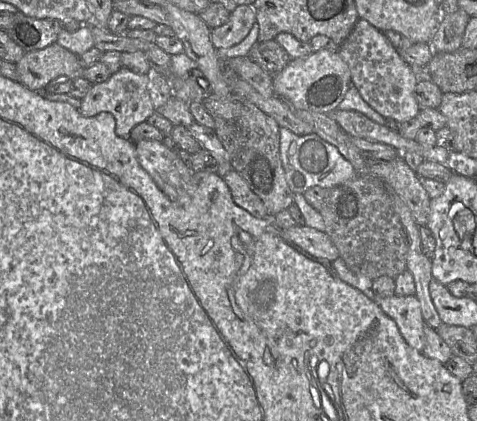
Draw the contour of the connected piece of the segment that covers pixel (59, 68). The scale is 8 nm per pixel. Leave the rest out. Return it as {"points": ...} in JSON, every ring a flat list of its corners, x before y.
{"points":[[58,45,28,51,16,63,18,82,35,92,42,92,57,78,82,77,84,68,76,54]]}

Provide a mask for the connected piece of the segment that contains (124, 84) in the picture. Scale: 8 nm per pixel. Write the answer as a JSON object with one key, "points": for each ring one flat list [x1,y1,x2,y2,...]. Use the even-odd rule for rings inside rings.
{"points":[[127,68,121,69,99,84,93,84,78,109,84,117,94,117,100,113,109,113,115,118,115,133,127,138,132,129,156,112,149,95,150,74,136,74]]}

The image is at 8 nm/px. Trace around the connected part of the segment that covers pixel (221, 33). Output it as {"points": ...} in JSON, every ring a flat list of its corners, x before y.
{"points":[[252,5,237,6,224,25,211,30,213,46,220,49,239,44,249,34,255,22,256,15]]}

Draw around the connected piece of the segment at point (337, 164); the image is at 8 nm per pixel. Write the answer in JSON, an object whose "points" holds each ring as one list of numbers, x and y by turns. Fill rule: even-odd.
{"points":[[280,127,280,157,285,171,286,181,294,193,294,202,299,207,305,225,325,232,326,225,320,213,315,210,305,199,303,193,308,189,319,186,332,188,339,186,351,179,357,173,352,164,346,160,338,149,315,133,299,136,287,128]]}

